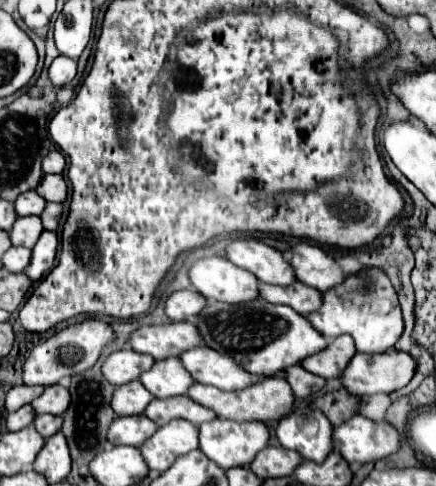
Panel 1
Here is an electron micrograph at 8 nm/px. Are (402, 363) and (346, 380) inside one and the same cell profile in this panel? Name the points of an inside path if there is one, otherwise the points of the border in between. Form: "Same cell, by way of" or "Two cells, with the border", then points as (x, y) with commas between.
Same cell, by way of (347, 377)

